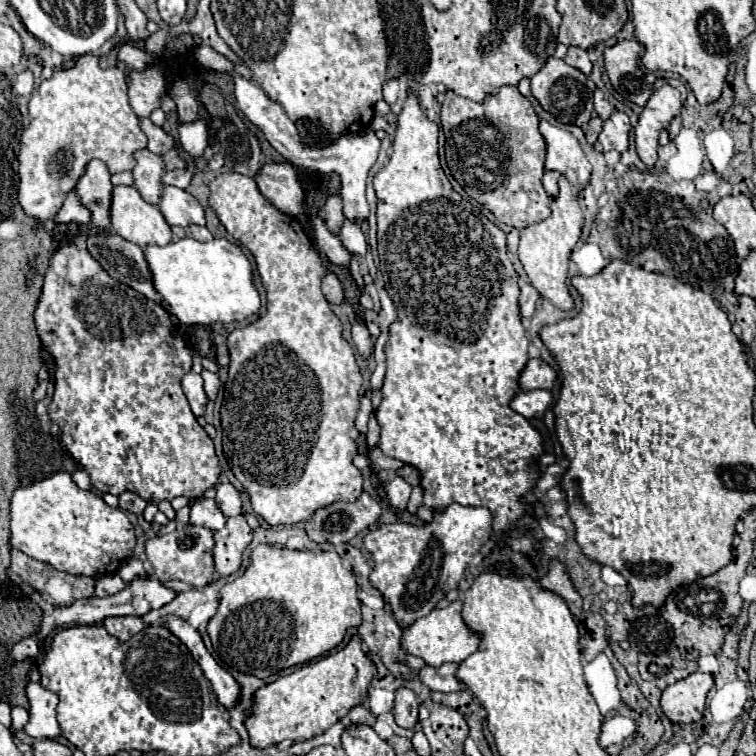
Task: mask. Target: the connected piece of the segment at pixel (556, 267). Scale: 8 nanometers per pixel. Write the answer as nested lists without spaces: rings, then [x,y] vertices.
[[[560,177],[560,195],[552,199],[552,215],[536,225],[530,225],[520,231],[520,261],[524,265],[524,271],[530,279],[530,283],[536,287],[536,291],[548,299],[552,305],[556,305],[562,311],[570,311],[574,307],[574,299],[566,287],[566,273],[568,273],[568,261],[574,245],[578,243],[582,235],[582,211],[576,201],[576,195],[572,191],[572,185],[566,177]]]

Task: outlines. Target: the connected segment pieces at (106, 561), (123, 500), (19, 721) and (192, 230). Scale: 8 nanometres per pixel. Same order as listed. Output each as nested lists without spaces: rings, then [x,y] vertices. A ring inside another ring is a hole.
[[[56,473],[48,479],[42,479],[30,487],[16,489],[12,497],[12,521],[10,521],[10,545],[20,549],[32,559],[50,563],[58,571],[66,571],[72,575],[112,575],[118,567],[132,557],[136,535],[128,517],[102,501],[94,491],[80,489],[70,473]]]
[[[130,491],[122,493],[118,499],[120,499],[120,509],[122,511],[130,511],[130,513],[136,513],[136,515],[140,515],[144,511],[144,507],[148,505],[142,497],[138,497],[136,493],[130,493]]]
[[[14,707],[12,709],[12,723],[10,723],[12,737],[16,737],[16,733],[28,723],[28,719],[30,719],[30,715],[28,715],[26,709],[22,709],[22,707]]]
[[[190,225],[186,229],[186,235],[192,237],[192,239],[198,239],[198,241],[210,241],[212,239],[212,233],[206,227],[200,227],[200,225]]]

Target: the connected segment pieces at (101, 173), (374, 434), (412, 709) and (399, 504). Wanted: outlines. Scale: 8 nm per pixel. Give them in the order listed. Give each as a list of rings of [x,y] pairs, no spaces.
[[[94,159],[88,163],[86,173],[76,185],[76,195],[80,203],[90,211],[90,221],[98,229],[110,227],[110,201],[112,201],[112,183],[108,167]]]
[[[370,413],[370,417],[368,417],[368,433],[366,433],[366,439],[368,439],[368,445],[370,445],[370,447],[378,445],[378,439],[380,439],[380,427],[378,427],[378,423],[376,423],[374,413]]]
[[[408,687],[396,689],[392,713],[394,713],[394,719],[400,727],[412,729],[418,721],[418,697],[416,697],[416,693]]]
[[[396,477],[394,481],[390,481],[388,485],[388,499],[390,499],[390,505],[404,511],[406,509],[406,503],[408,503],[408,497],[410,497],[410,485],[402,479],[402,477]]]

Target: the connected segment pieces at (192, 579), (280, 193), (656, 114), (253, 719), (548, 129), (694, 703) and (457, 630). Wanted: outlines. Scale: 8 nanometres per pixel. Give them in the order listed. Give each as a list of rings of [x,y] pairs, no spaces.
[[[186,525],[184,529],[176,529],[168,535],[154,537],[146,541],[146,555],[152,563],[154,575],[160,581],[180,579],[194,589],[204,589],[214,579],[214,559],[210,555],[210,547],[214,547],[214,531],[198,525]]]
[[[266,163],[256,173],[260,193],[282,213],[296,217],[302,213],[304,189],[298,179],[298,169],[292,163]]]
[[[662,85],[648,99],[636,127],[636,151],[648,169],[652,169],[658,159],[660,131],[670,125],[670,121],[680,113],[680,107],[680,91],[672,85]]]
[[[354,635],[346,647],[324,655],[324,659],[318,659],[316,663],[300,667],[290,675],[278,677],[274,683],[256,691],[254,707],[246,717],[250,743],[254,747],[268,747],[284,739],[304,741],[324,733],[352,707],[362,703],[374,677],[376,665],[368,653],[362,651],[360,637]]]
[[[540,121],[540,133],[544,135],[546,145],[548,145],[546,169],[548,171],[558,171],[562,175],[568,169],[576,171],[576,175],[578,175],[578,189],[580,191],[586,189],[586,185],[590,181],[592,165],[588,163],[578,139],[572,133],[550,125],[548,121]]]
[[[692,673],[686,679],[670,685],[662,693],[662,711],[672,723],[694,723],[704,715],[704,701],[714,685],[710,673]]]
[[[454,601],[446,609],[434,609],[430,615],[418,619],[412,627],[404,629],[402,635],[402,649],[406,649],[406,653],[422,657],[432,667],[440,667],[450,661],[462,663],[478,649],[478,643],[480,635],[476,631],[470,631],[470,627],[466,627],[462,619],[462,601]]]

